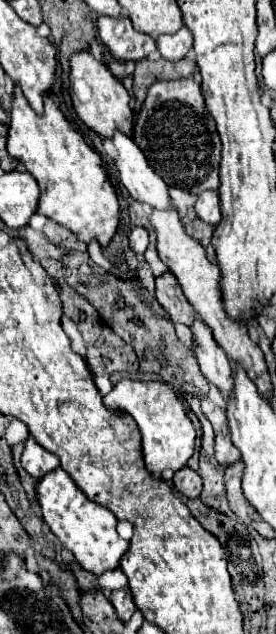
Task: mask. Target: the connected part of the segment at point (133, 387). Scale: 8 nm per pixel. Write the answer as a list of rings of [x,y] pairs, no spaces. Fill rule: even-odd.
[[[121,379],[115,383],[109,395],[103,397],[103,403],[111,409],[123,409],[127,411],[141,433],[143,441],[143,459],[145,467],[155,475],[161,477],[165,469],[179,471],[187,465],[189,457],[195,451],[195,427],[189,421],[183,403],[175,395],[175,391],[163,383],[163,381],[133,381],[133,379]]]

